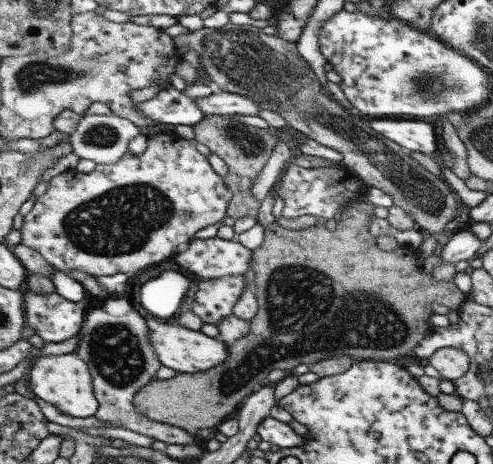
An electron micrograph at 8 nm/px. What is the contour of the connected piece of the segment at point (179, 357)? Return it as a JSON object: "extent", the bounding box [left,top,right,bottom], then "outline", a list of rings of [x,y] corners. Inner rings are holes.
{"extent":[147,319,230,373],"outline":[[[147,319],[147,325],[150,329],[151,343],[158,353],[158,361],[177,373],[204,373],[223,363],[227,356],[230,356],[229,346],[225,341],[216,341],[215,338],[208,337],[200,330],[189,329],[179,322],[161,323],[157,319]]]}

